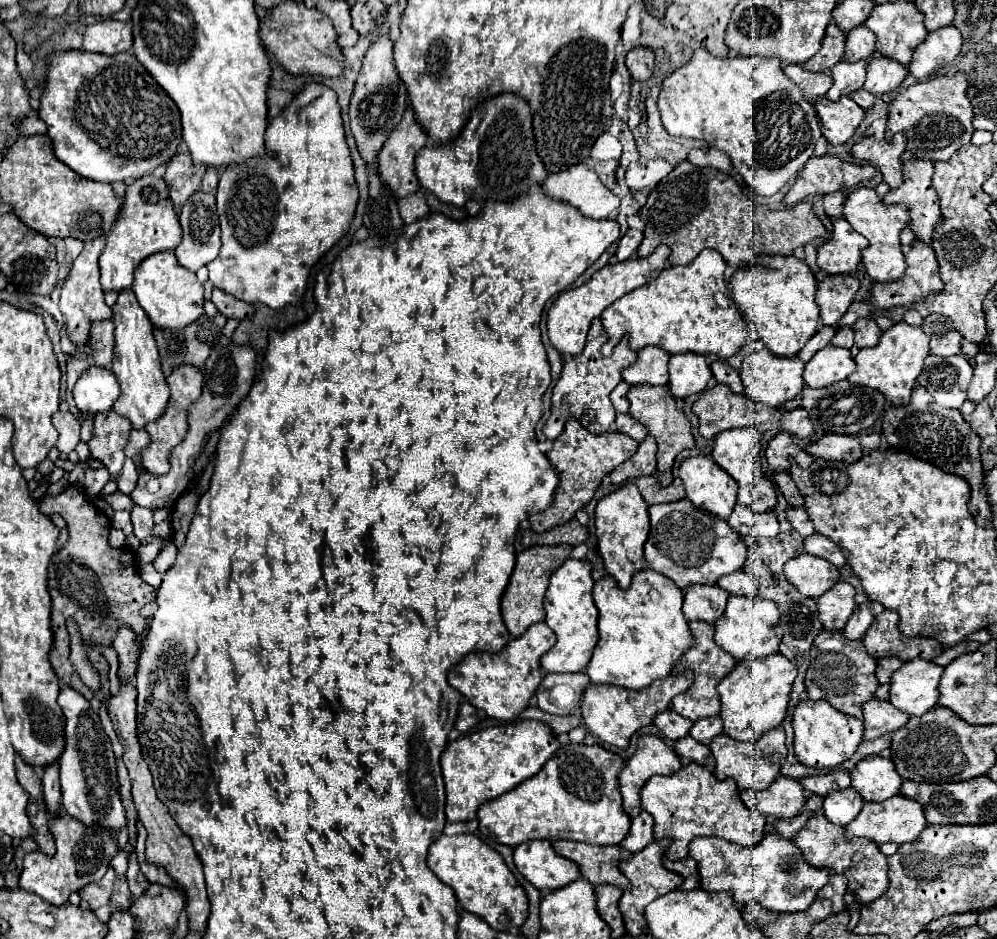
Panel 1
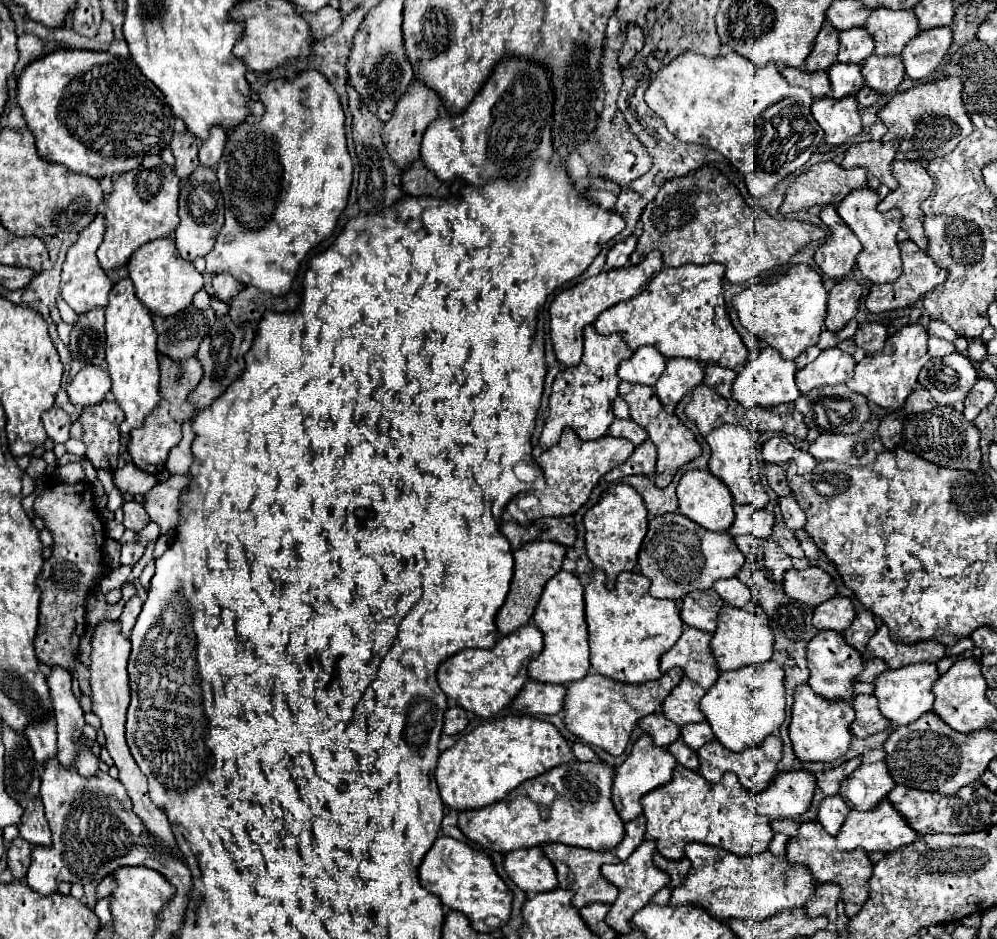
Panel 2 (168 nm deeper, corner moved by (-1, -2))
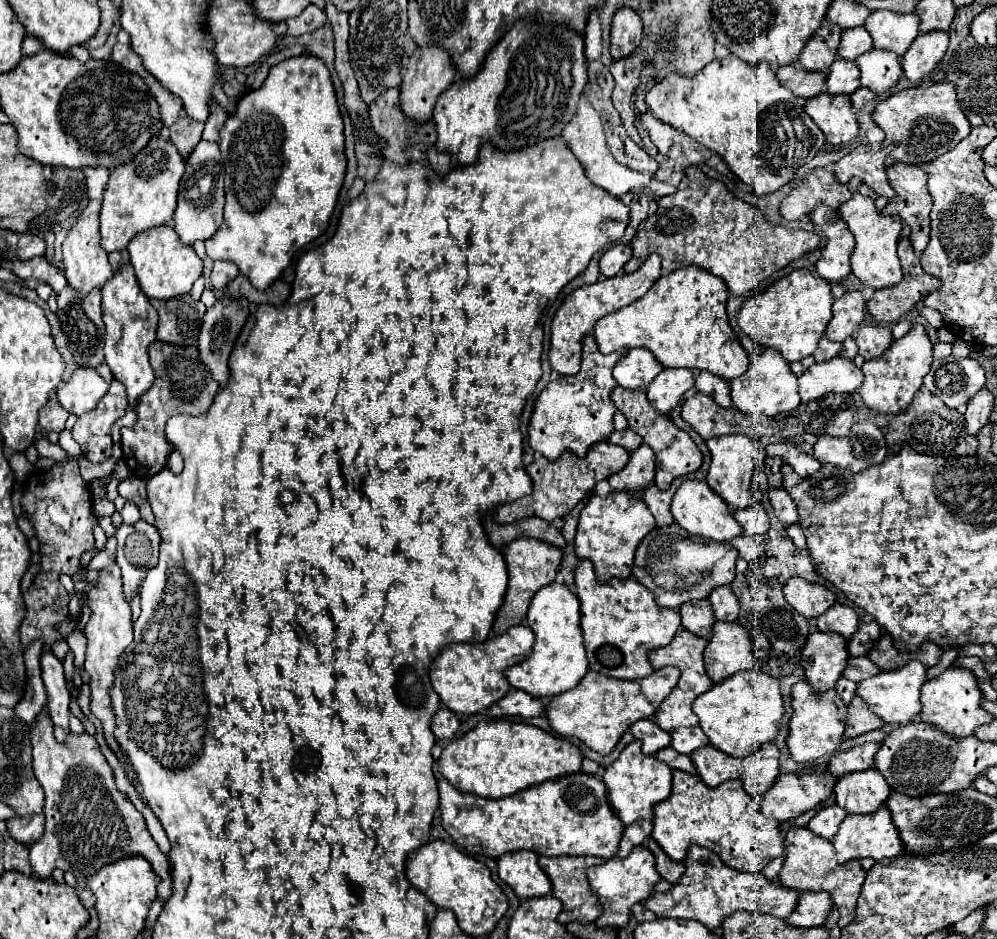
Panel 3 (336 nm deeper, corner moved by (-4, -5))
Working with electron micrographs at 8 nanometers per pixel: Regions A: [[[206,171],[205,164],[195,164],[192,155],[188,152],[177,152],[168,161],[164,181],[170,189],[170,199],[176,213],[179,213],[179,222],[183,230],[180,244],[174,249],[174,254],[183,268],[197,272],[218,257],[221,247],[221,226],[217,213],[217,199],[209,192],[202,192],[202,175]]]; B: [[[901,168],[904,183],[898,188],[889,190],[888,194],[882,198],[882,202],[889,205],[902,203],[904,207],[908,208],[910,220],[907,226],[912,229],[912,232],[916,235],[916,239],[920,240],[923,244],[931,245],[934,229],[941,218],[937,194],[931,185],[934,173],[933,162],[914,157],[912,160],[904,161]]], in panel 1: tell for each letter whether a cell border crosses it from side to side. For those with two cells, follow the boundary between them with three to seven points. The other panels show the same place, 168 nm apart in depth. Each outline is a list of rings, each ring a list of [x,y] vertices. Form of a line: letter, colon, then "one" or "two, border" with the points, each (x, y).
A: two, border (198, 189), (183, 202), (179, 212)
B: one

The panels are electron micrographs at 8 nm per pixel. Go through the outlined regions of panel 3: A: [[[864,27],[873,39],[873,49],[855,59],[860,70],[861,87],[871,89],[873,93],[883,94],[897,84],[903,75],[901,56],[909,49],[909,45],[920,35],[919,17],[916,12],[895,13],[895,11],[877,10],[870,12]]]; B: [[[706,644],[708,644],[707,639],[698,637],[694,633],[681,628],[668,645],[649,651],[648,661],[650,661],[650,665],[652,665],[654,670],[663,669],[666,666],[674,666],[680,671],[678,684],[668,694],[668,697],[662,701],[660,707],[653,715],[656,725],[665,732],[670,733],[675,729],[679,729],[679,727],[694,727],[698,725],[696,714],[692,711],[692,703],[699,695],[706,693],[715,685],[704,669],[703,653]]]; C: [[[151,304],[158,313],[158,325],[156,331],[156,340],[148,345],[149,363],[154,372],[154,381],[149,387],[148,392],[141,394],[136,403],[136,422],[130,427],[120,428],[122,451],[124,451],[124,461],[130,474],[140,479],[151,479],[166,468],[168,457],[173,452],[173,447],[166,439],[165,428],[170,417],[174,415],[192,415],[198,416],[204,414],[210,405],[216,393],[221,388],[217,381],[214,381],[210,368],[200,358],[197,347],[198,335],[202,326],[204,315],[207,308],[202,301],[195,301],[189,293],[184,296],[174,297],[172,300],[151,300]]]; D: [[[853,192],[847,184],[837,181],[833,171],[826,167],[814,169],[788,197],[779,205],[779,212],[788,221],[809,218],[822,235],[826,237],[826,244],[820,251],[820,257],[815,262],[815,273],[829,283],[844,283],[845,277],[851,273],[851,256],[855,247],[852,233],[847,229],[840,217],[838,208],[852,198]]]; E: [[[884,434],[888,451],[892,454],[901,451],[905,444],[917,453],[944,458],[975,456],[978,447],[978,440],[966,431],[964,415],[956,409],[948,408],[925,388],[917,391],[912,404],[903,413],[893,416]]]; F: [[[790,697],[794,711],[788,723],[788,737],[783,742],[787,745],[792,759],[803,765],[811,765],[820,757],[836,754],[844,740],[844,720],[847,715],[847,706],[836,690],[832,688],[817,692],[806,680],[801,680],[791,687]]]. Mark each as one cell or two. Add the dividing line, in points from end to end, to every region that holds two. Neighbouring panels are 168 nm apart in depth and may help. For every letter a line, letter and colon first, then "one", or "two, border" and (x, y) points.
A: two, border (873, 48), (891, 50), (900, 56)
B: one
C: two, border (157, 339), (168, 343), (196, 344)
D: two, border (837, 208), (820, 204), (807, 216)
E: one
F: one

